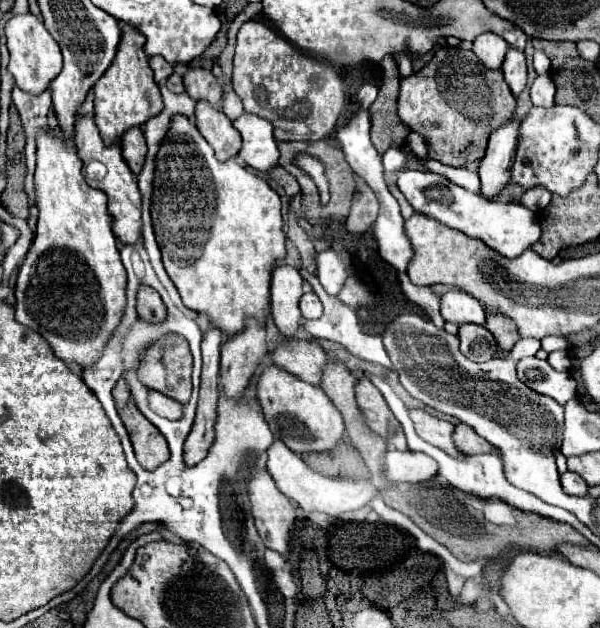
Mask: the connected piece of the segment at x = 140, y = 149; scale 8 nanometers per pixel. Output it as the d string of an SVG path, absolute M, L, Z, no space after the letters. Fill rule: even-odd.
M131 128L127 130L127 134L121 140L121 152L125 162L129 164L133 174L139 174L145 162L145 154L147 154L147 142L143 138L141 128Z

